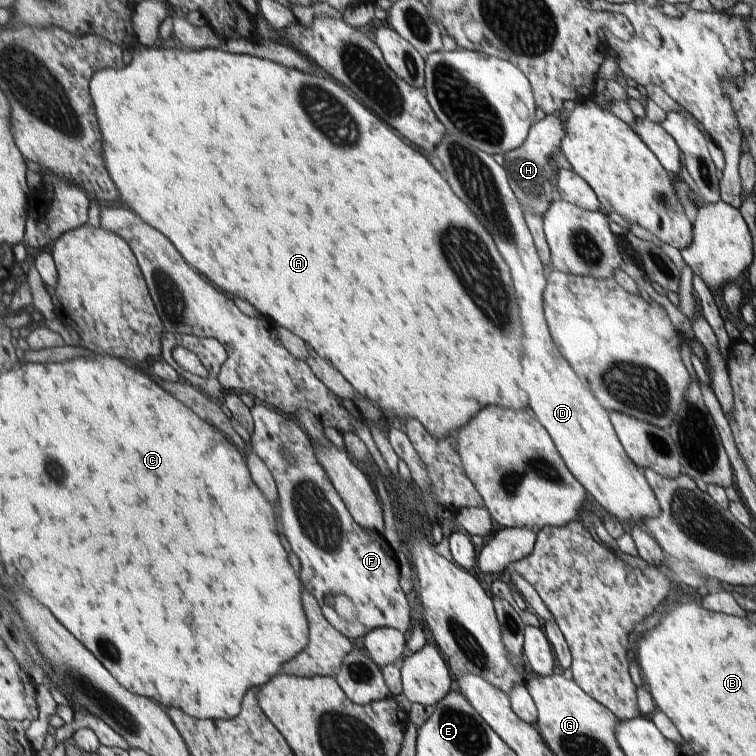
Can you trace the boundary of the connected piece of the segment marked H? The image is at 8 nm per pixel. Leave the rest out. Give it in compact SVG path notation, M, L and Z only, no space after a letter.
M563 107L558 114L547 114L540 122L532 124L531 132L528 132L527 140L504 156L504 170L508 176L508 184L514 192L522 208L528 208L526 212L534 212L544 216L549 205L555 200L555 182L550 182L551 171L558 168L552 158L552 154L560 152L560 142L564 138L564 124L568 120L570 110Z

